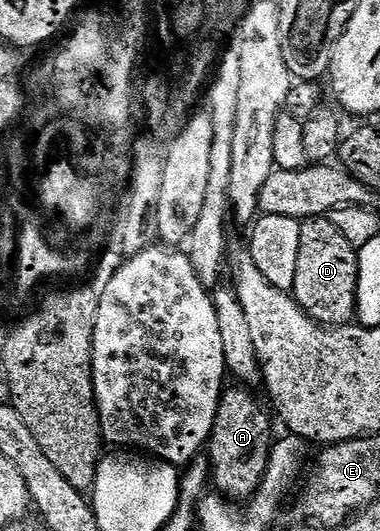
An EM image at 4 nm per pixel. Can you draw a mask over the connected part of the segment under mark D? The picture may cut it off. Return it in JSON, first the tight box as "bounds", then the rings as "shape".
{"bounds":[294,217,358,326],"shape":[[[328,217],[311,218],[301,222],[299,264],[295,264],[294,300],[308,318],[322,326],[343,326],[354,321],[357,312],[358,251],[331,224]]]}

